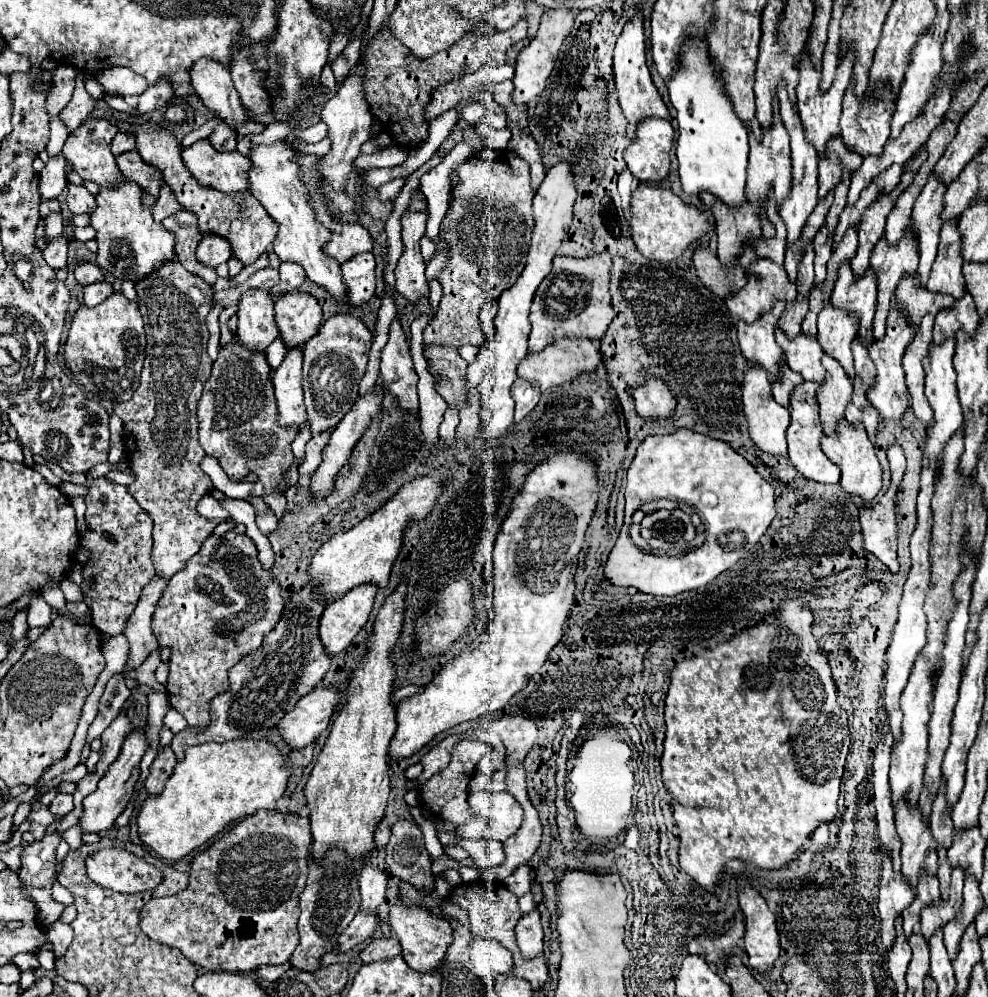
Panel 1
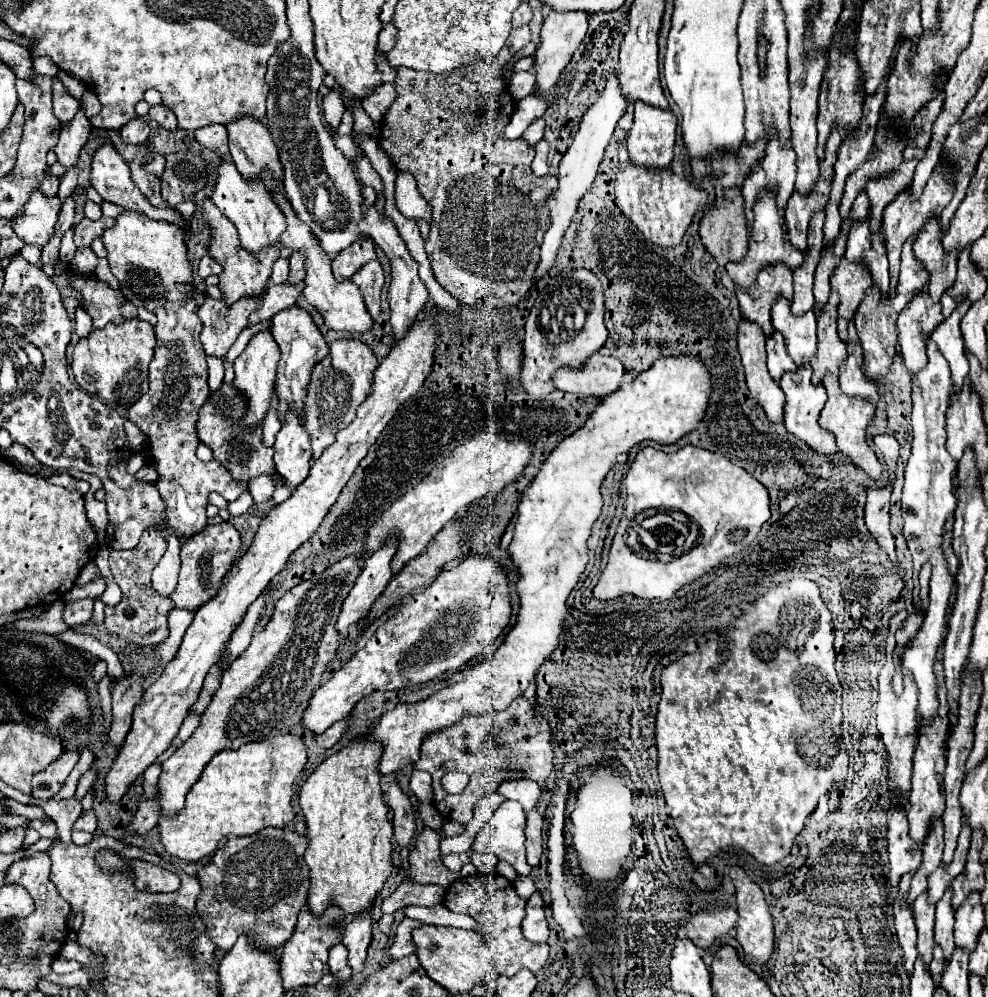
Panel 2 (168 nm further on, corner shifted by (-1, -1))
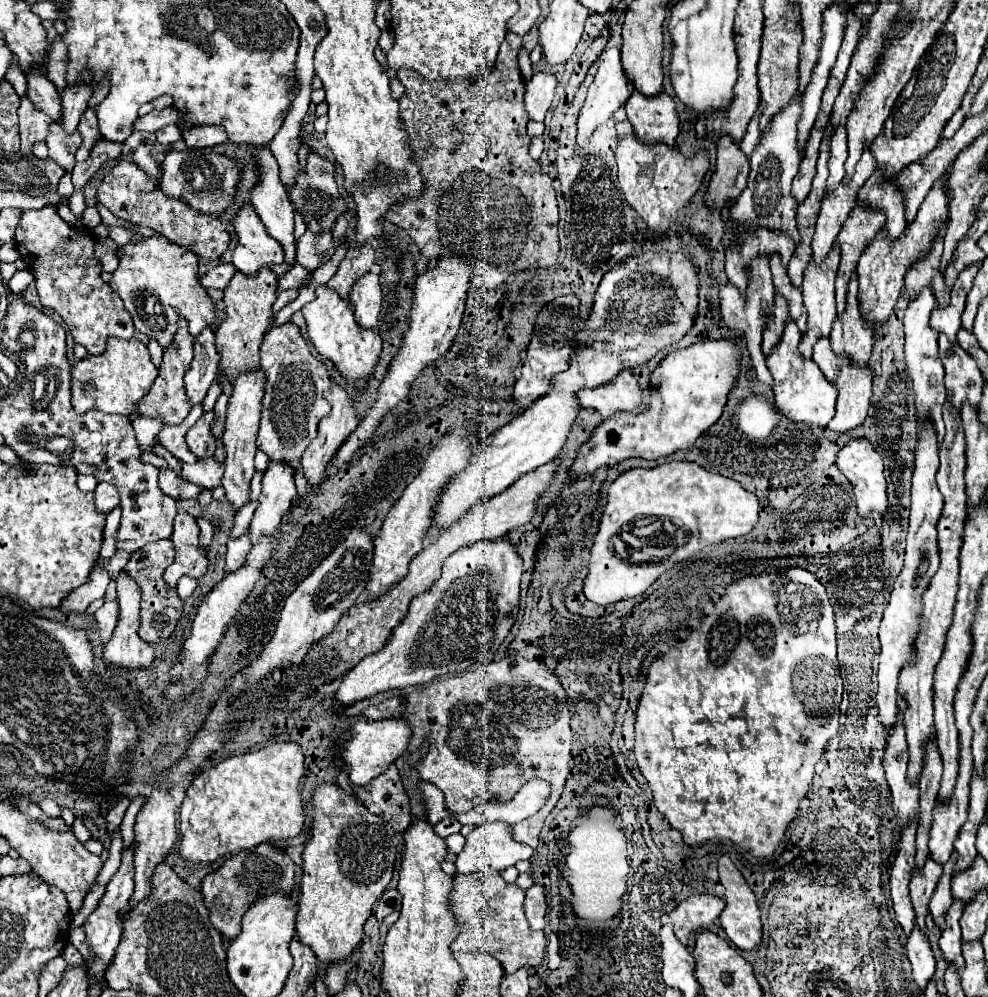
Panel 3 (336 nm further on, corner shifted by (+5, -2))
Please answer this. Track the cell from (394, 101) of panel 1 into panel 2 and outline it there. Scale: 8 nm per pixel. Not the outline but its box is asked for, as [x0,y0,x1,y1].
[379,26,557,306]

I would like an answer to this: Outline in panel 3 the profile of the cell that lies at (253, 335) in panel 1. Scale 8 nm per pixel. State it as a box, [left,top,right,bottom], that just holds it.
[223,369,265,511]

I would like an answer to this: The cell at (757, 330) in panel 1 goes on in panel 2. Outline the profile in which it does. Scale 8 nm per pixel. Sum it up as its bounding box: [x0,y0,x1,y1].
[737,266,793,338]

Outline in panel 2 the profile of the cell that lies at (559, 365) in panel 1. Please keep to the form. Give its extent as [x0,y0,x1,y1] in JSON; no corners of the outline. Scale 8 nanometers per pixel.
[551,352,623,398]

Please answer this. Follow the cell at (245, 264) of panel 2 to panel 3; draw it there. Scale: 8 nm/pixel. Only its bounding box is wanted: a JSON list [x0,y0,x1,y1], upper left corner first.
[215,267,277,383]

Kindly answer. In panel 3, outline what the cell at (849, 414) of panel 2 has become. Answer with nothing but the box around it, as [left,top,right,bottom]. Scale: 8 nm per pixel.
[813,337,873,431]

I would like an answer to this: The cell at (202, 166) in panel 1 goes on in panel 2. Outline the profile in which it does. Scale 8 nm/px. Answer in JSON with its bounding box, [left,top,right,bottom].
[211,160,285,252]

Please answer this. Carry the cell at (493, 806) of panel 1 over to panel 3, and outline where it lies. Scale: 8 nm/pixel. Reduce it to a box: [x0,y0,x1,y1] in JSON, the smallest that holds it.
[455,823,533,875]

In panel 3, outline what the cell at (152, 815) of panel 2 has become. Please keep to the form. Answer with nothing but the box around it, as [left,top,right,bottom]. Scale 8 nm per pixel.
[83,847,135,981]

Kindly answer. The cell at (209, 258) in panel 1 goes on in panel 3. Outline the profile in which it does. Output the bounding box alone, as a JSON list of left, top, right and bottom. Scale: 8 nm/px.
[201,265,237,289]

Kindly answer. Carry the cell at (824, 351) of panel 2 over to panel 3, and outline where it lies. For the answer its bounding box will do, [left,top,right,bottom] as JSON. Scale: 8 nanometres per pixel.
[799,243,841,357]

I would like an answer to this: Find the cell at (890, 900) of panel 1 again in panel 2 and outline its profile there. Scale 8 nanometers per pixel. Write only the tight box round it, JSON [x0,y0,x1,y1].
[887,804,921,894]

